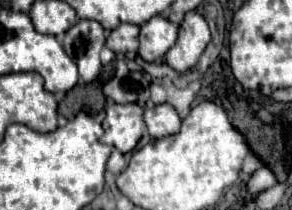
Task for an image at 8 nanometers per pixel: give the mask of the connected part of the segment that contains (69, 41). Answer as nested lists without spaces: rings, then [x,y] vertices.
[[[80,20],[62,36],[62,48],[76,62],[84,82],[92,82],[100,74],[100,50],[104,42],[104,28],[94,20]]]

